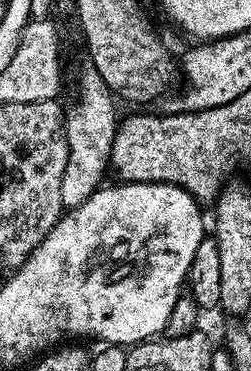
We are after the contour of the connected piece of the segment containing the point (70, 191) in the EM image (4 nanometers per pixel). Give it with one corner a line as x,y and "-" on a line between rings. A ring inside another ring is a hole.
89,64
78,74
78,102
74,102
64,114
66,139
68,140
68,165
64,167
64,181
60,183
62,205
77,208
103,185
102,176
110,166
110,153
118,122
114,118
115,95
104,84
100,72

